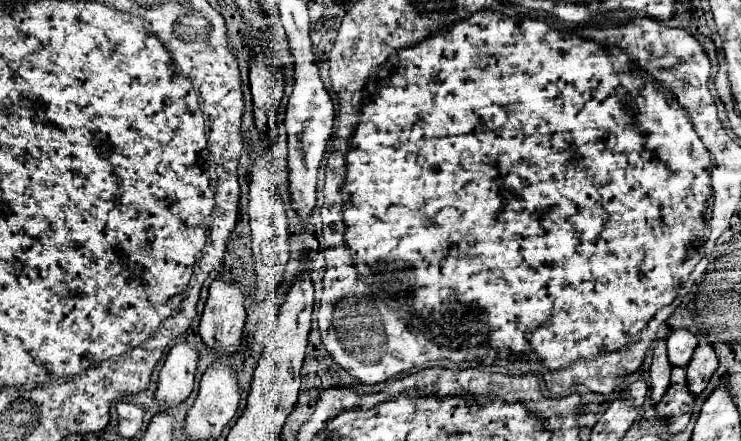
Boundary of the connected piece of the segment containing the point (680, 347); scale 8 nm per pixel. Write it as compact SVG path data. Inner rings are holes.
M677 330L667 340L667 354L671 366L685 368L693 356L693 350L697 346L697 338L689 330Z

